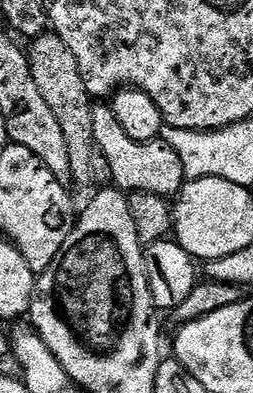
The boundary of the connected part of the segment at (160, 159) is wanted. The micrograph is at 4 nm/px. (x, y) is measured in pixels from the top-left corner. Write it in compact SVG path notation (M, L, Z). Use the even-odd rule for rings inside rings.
M105 104L94 105L92 111L92 135L94 147L103 153L108 159L108 167L111 168L109 180L117 188L132 193L151 193L167 199L177 198L188 178L184 171L184 165L180 163L180 155L168 147L161 139L157 141L137 141L130 138L120 123L116 123L116 115Z

